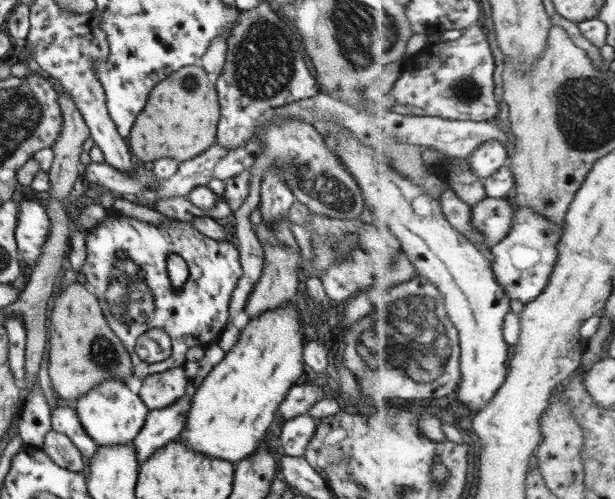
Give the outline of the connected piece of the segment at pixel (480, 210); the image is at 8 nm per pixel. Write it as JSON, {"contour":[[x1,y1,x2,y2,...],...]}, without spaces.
{"contour":[[486,197,471,208,472,225,485,237,487,246,492,249,507,239,512,231,514,208,512,198]]}

